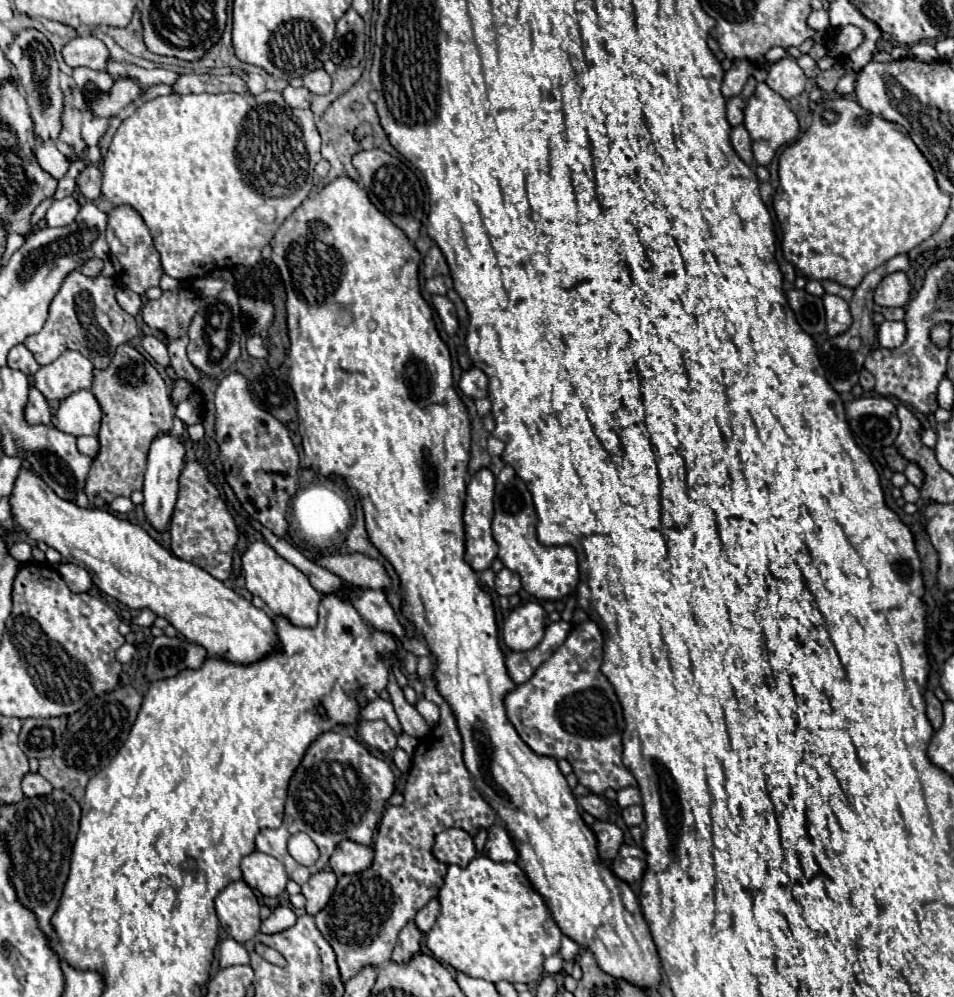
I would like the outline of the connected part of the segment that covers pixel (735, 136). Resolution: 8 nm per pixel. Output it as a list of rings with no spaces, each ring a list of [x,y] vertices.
[[[743,125],[733,127],[733,133],[731,133],[731,145],[733,145],[733,149],[737,151],[737,155],[739,155],[747,165],[753,165],[751,137],[749,137],[749,133],[747,133],[747,129],[745,129]]]

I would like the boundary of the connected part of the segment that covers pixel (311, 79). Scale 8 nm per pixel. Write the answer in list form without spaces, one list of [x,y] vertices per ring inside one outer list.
[[[315,69],[303,77],[303,85],[315,95],[325,95],[331,91],[331,77],[325,73],[325,69]]]

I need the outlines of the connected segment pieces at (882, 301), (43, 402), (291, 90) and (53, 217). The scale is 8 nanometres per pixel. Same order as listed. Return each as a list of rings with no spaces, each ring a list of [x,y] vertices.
[[[897,271],[887,275],[875,289],[875,303],[881,307],[903,307],[909,301],[911,285],[907,275]]]
[[[35,387],[29,389],[29,401],[27,401],[27,407],[25,407],[25,419],[27,419],[31,425],[51,423],[49,403],[47,403],[47,399],[45,399]]]
[[[285,87],[283,89],[283,99],[291,105],[291,107],[299,107],[299,109],[305,109],[307,107],[307,95],[309,95],[309,91],[305,89],[305,87],[301,87],[301,89],[295,89],[295,87]]]
[[[73,197],[59,199],[59,201],[55,201],[49,207],[49,211],[45,215],[47,227],[63,227],[63,225],[69,225],[71,221],[75,221],[77,213],[79,213],[79,203]]]

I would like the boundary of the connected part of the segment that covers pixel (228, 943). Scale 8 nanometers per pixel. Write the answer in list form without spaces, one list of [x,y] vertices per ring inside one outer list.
[[[227,937],[219,945],[219,969],[227,969],[231,965],[247,965],[249,955],[243,945],[239,945],[235,939]]]

